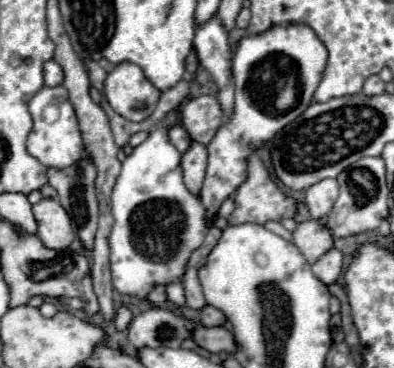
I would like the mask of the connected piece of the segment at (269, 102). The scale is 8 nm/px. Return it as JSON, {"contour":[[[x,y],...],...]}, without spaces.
{"contour":[[[276,25],[262,35],[248,35],[238,43],[232,61],[236,83],[234,115],[214,135],[208,149],[208,169],[200,203],[206,207],[206,221],[218,217],[218,209],[246,177],[246,157],[270,141],[282,127],[294,121],[312,101],[314,89],[326,67],[326,49],[306,25]]]}

